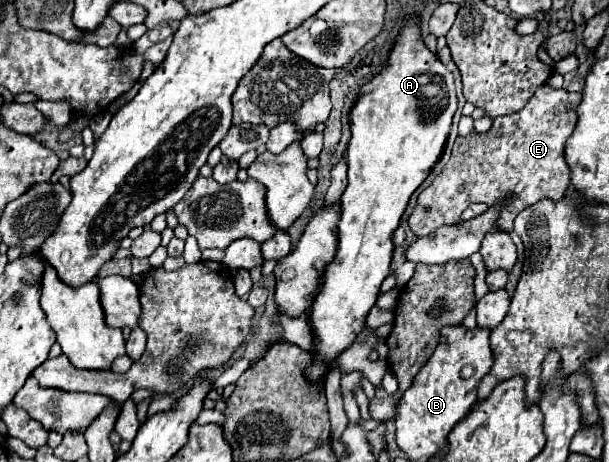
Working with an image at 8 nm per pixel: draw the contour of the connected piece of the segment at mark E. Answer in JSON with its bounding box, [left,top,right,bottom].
[409,86,581,236]

